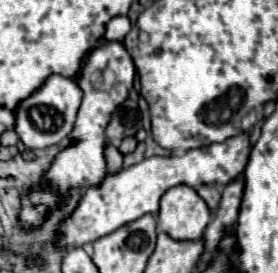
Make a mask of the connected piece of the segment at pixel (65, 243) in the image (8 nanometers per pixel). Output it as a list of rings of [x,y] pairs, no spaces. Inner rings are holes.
[[[241,132],[233,138],[227,138],[221,144],[209,144],[195,150],[187,150],[183,154],[171,154],[171,156],[151,156],[141,160],[139,164],[133,164],[129,168],[123,168],[119,174],[107,174],[103,180],[103,186],[91,188],[83,194],[79,208],[71,218],[67,218],[61,226],[59,246],[61,248],[77,248],[87,242],[95,242],[97,238],[103,238],[117,228],[139,220],[145,214],[157,214],[161,196],[175,186],[199,186],[199,184],[219,184],[227,186],[229,182],[237,180],[247,162],[249,162],[251,142],[249,132]]]

